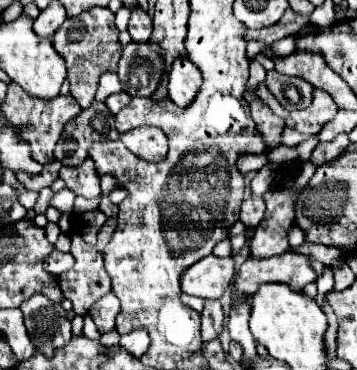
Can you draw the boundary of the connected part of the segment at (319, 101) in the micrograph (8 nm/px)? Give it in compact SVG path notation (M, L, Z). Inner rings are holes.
M315 88L313 90L313 102L311 106L307 106L305 110L297 110L293 112L289 118L295 118L295 132L283 132L281 134L281 144L285 146L297 146L303 140L307 140L311 134L321 132L321 128L337 114L337 104L333 102L333 98L321 90Z

